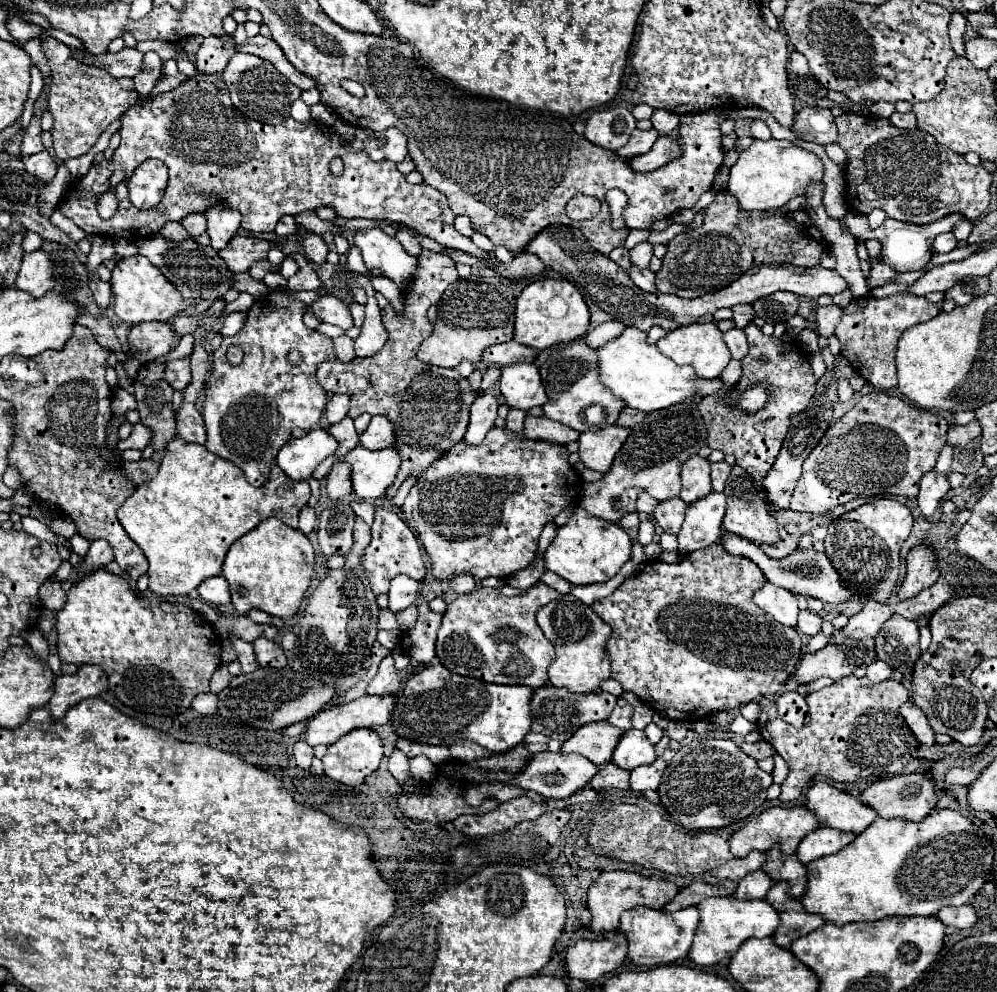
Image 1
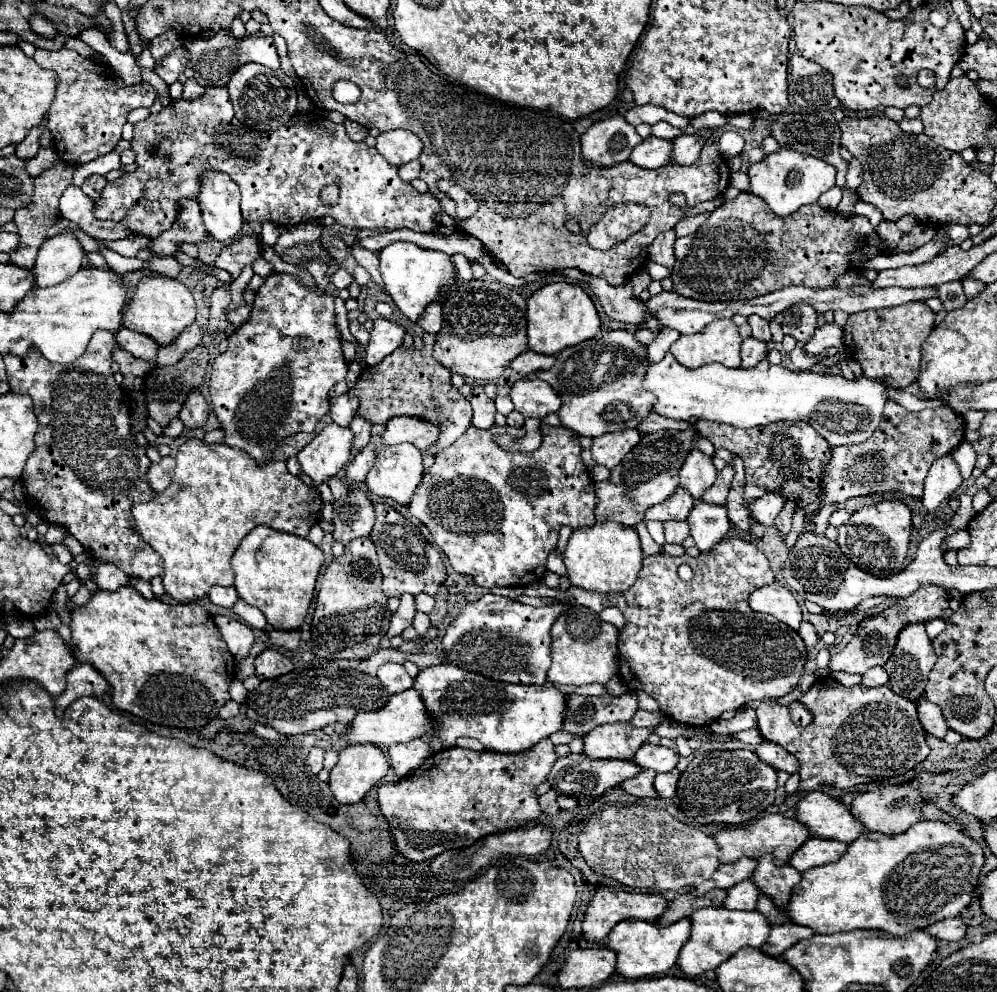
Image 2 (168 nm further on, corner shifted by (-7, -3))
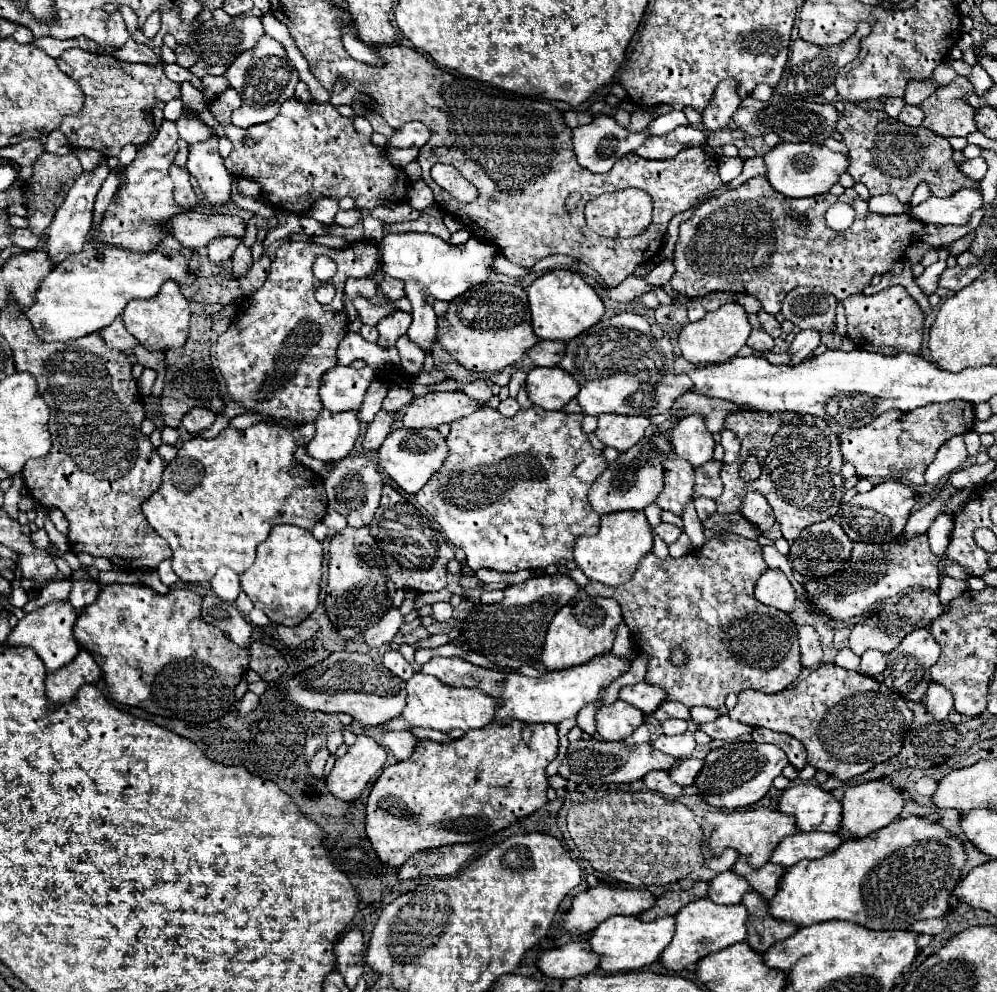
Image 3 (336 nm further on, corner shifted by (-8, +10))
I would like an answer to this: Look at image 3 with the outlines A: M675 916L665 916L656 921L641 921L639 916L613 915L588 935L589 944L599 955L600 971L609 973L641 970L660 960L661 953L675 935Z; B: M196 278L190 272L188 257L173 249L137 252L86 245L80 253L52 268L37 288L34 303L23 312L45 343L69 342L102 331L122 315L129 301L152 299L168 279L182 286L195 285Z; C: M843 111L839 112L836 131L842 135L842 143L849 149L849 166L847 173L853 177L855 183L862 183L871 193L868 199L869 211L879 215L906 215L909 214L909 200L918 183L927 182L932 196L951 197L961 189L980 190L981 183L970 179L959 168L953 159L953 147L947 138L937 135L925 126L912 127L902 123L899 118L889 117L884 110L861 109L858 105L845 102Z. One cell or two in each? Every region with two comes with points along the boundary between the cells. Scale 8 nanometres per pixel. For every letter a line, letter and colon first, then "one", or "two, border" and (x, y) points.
A: one
B: one
C: two, border (871, 196), (889, 192), (907, 204)

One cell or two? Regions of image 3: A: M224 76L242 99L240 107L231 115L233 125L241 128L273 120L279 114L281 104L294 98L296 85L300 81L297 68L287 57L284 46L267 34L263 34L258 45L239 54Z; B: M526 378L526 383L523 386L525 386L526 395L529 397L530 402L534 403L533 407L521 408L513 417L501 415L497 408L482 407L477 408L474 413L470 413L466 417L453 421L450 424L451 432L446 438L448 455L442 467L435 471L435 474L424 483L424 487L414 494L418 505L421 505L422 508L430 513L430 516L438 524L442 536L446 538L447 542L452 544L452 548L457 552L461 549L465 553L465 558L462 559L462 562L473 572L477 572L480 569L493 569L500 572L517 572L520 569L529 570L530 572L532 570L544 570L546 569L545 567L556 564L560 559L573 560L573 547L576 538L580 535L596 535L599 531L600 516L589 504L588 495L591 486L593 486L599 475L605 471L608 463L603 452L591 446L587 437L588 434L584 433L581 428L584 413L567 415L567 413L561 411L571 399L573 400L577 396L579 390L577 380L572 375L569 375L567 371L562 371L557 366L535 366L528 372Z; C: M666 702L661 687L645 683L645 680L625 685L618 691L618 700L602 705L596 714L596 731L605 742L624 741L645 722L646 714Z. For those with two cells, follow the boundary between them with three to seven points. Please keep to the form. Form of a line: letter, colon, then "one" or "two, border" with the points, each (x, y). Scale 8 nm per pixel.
A: one
B: two, border (534, 405), (541, 406), (546, 410), (560, 410)
C: two, border (618, 700), (628, 702), (645, 714)

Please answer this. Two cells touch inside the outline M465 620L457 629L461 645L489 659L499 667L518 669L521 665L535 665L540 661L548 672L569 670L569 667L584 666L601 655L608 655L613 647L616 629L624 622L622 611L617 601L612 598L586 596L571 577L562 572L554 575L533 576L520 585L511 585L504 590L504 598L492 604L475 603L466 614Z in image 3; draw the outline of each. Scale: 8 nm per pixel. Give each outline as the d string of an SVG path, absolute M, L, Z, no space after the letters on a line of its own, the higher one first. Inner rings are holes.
M562 572L533 576L520 585L504 590L504 598L492 604L475 603L457 629L461 645L489 659L499 667L518 669L521 665L535 665L541 661L547 628L554 615L567 603L575 601L579 586Z
M578 592L577 599L561 607L549 624L541 662L550 672L584 666L584 663L601 658L601 655L608 655L614 644L616 629L622 622L621 607L615 599L591 597Z

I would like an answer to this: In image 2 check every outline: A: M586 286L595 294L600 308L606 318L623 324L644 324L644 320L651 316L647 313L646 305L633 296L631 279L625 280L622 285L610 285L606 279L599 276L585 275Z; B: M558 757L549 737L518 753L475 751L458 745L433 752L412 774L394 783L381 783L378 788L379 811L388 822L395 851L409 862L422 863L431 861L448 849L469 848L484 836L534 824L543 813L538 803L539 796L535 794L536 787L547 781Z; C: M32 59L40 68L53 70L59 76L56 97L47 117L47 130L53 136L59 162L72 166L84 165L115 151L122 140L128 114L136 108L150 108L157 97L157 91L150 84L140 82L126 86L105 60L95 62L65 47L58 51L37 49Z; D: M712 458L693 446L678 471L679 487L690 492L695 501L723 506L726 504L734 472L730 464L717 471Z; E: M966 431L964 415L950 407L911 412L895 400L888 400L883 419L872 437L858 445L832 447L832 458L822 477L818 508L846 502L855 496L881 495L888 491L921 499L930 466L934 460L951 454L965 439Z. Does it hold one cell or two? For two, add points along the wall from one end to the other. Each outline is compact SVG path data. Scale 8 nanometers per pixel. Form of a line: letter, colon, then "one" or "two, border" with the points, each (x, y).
A: one
B: one
C: one
D: two, border (717, 471), (713, 482), (699, 497), (700, 500)
E: one

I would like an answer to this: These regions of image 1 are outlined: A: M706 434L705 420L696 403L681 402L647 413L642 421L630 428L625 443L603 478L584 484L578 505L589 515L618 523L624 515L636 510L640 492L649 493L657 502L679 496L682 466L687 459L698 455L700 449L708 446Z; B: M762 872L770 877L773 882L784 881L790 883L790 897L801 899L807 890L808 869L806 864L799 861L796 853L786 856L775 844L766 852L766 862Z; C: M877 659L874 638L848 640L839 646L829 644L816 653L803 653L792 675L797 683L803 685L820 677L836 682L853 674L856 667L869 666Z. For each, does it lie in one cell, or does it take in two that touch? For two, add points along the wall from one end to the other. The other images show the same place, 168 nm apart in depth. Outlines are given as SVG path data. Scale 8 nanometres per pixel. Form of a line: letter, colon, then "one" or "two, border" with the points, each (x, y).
A: one
B: one
C: one

